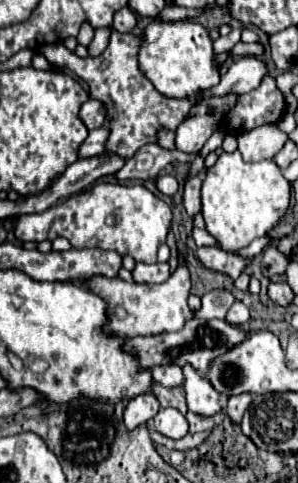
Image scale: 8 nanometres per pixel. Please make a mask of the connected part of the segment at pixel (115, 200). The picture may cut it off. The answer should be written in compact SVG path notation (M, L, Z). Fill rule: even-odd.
M99 183L39 213L37 223L41 225L35 227L41 231L41 239L35 241L65 237L75 249L109 249L119 255L131 255L135 261L155 263L157 249L165 243L171 225L171 207L143 185Z

